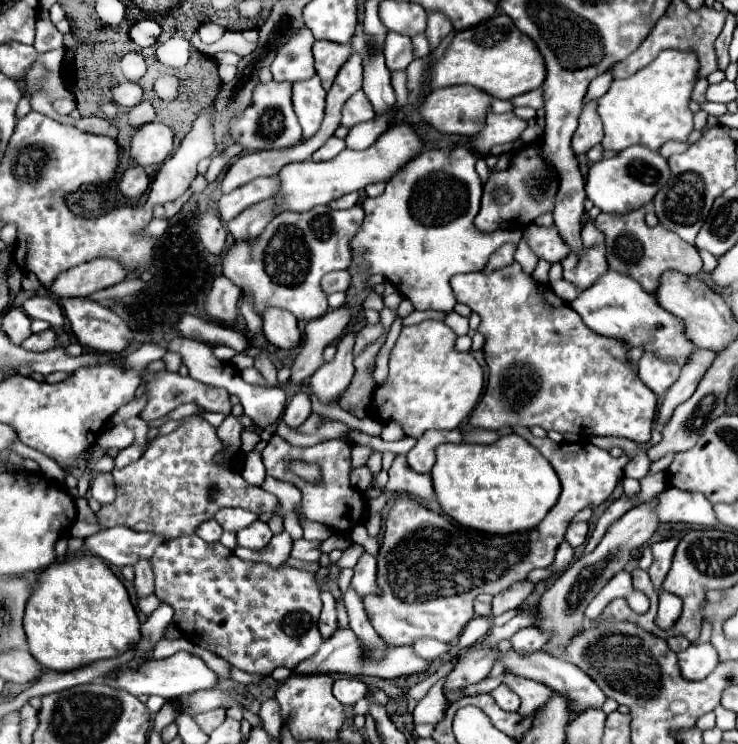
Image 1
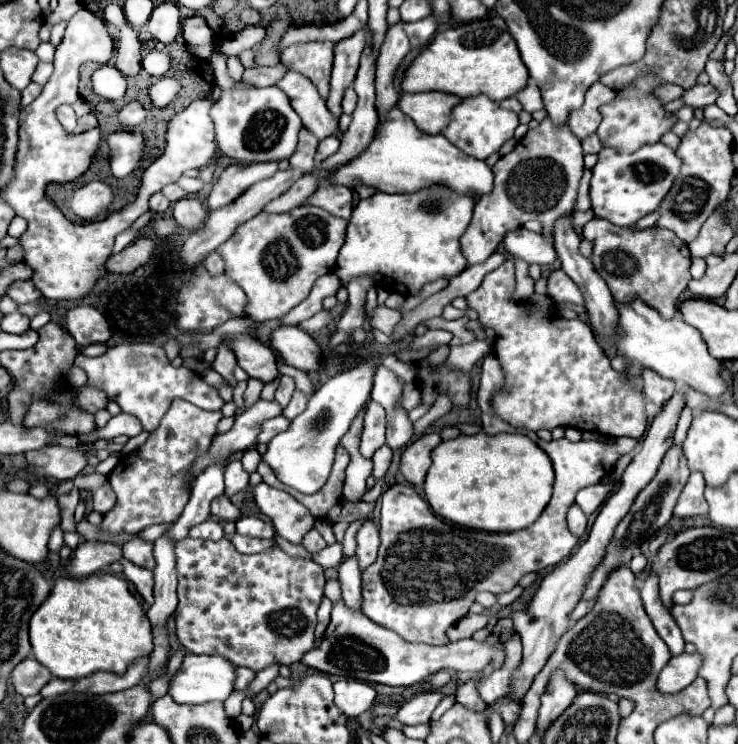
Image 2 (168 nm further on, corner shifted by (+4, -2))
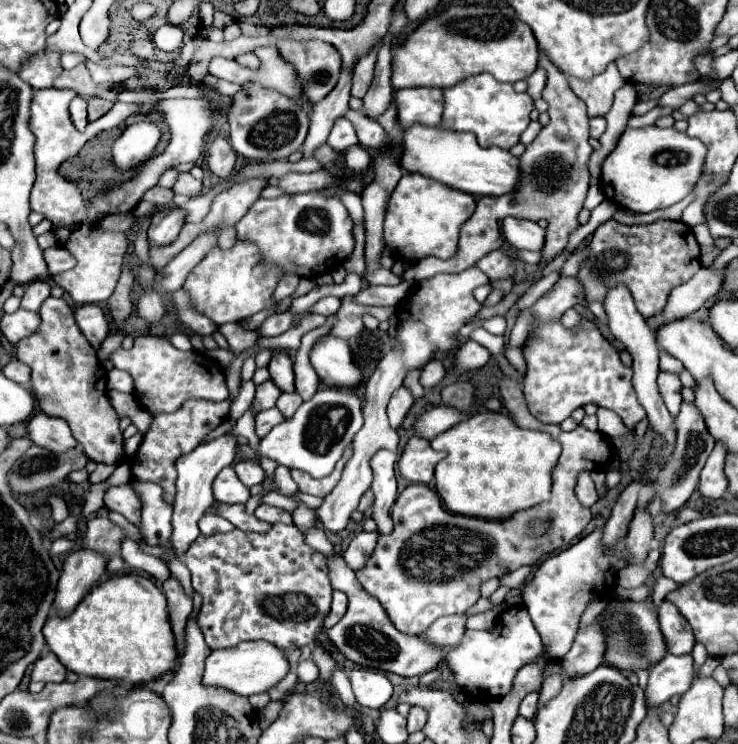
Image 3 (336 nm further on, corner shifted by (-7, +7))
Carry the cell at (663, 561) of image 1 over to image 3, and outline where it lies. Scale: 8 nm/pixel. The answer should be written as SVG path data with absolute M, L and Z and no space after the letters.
M662 601L658 609L658 623L660 631L664 635L666 651L672 655L688 655L694 647L694 635L692 629L688 627L688 621L672 607L672 603Z

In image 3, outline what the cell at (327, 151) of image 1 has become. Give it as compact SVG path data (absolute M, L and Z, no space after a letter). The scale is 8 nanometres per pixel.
M338 117L334 121L334 127L332 127L332 133L328 137L328 145L334 149L334 151L344 151L346 147L350 145L356 145L358 143L358 137L356 137L356 131L352 127L352 123L346 119L346 117Z

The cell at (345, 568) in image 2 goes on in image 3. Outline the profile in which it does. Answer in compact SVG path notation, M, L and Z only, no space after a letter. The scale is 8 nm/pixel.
M362 531L362 533L358 533L358 535L350 541L350 545L348 545L348 549L344 551L342 557L346 559L346 563L348 563L354 571L358 571L358 569L366 563L370 551L376 547L378 537L380 537L378 531L372 531L372 533Z

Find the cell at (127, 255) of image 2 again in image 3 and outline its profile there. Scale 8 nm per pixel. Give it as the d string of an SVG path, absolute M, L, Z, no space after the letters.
M164 207L156 211L148 227L150 245L160 247L172 243L178 237L180 229L184 227L184 219L186 219L186 211L180 207Z

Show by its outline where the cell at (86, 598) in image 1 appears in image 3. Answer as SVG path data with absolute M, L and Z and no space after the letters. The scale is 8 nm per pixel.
M114 575L98 583L76 607L68 619L48 619L44 625L44 637L48 647L60 663L78 675L98 677L98 679L118 679L132 685L152 685L160 677L168 675L178 667L180 653L176 649L176 639L168 619L164 593L142 575Z

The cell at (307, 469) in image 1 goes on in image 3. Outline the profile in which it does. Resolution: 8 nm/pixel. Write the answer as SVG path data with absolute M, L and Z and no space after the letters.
M324 387L316 391L310 401L304 401L296 415L280 425L276 425L262 445L258 443L256 451L268 459L274 459L278 465L290 469L308 471L312 477L320 479L334 471L336 461L342 457L346 445L350 445L356 431L362 427L362 401L352 389L344 387Z

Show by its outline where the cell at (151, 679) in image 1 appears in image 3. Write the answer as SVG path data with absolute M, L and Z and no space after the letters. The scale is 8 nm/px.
M248 641L230 649L212 651L210 657L206 659L204 683L228 687L228 691L236 691L238 695L248 697L254 693L266 693L278 681L282 681L288 671L290 671L290 661L286 657L286 651L272 647L272 643L266 641Z

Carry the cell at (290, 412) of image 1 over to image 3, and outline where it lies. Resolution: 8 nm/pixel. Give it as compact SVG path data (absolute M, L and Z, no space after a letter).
M328 317L326 325L306 333L302 337L302 345L294 357L294 373L296 373L296 391L302 395L304 401L312 399L312 395L318 391L318 385L320 385L320 377L316 375L314 367L310 365L310 349L314 345L314 341L322 335L326 335L330 329L332 329L332 321L334 317Z

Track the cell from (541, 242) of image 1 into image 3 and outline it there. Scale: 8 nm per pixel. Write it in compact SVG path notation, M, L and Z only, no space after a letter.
M504 217L500 223L500 231L504 239L516 249L540 251L544 245L544 229L528 219L518 217Z

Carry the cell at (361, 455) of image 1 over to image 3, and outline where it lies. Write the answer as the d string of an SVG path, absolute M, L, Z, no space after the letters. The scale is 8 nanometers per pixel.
M400 387L400 389L394 391L394 395L388 403L388 417L390 417L392 429L396 429L404 421L404 417L408 413L408 409L412 407L412 403L414 403L414 397L412 397L408 387Z

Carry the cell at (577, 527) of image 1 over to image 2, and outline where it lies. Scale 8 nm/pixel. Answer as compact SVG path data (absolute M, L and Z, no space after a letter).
M573 504L567 512L567 526L569 526L569 532L577 538L581 538L587 528L587 516L581 512L581 508L577 504Z

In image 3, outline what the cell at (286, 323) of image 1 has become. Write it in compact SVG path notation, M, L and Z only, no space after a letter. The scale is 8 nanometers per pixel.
M332 335L320 337L310 351L310 363L328 387L356 389L362 383L362 369L356 367L344 339Z

